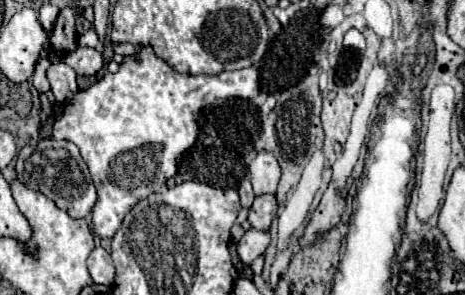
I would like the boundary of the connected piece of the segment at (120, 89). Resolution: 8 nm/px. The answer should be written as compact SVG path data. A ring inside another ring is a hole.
M151 47L137 49L137 55L141 61L125 57L117 73L107 73L89 89L77 91L53 125L53 137L73 141L89 167L99 195L93 207L93 231L99 237L113 237L129 207L157 193L177 173L177 159L197 139L195 117L201 111L201 101L207 105L213 99L255 99L259 95L255 67L191 77L173 71L153 55Z

